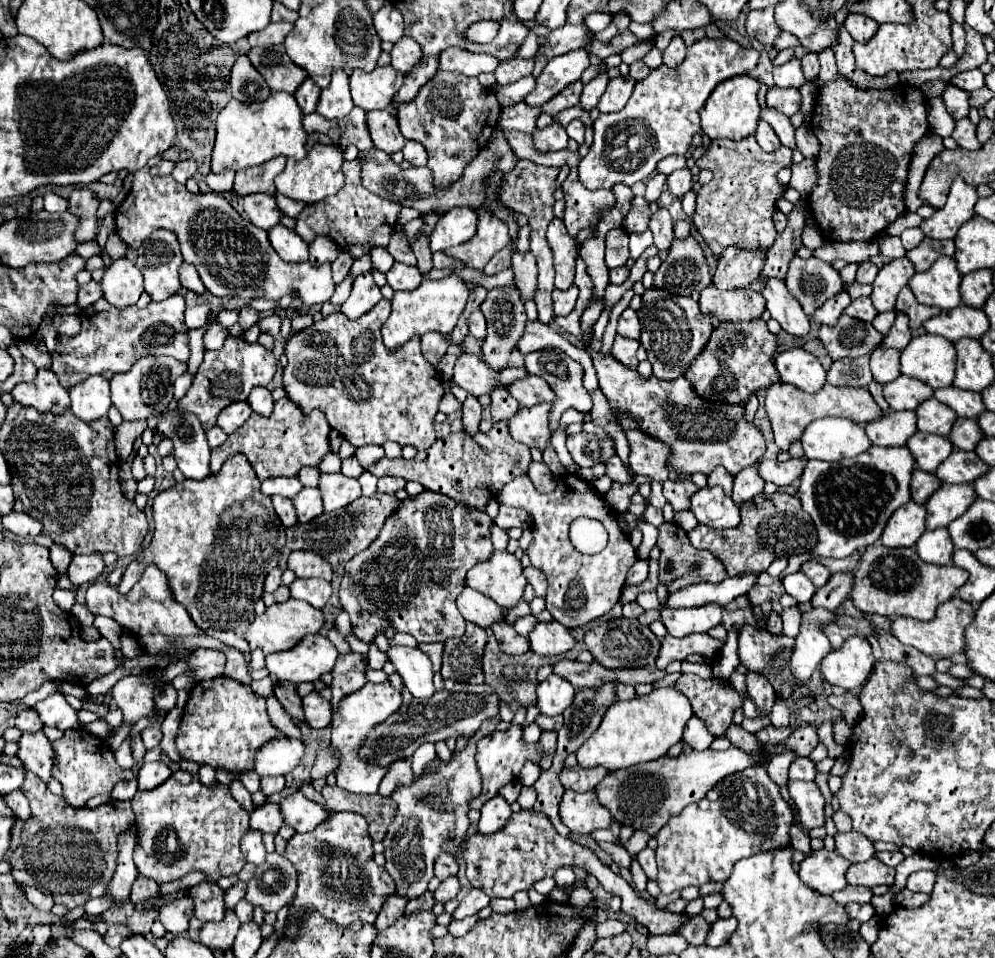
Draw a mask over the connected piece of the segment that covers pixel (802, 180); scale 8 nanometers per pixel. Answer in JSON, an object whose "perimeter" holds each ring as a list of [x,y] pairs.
{"perimeter":[[[804,158],[800,164],[792,164],[790,168],[792,168],[790,186],[796,188],[802,194],[802,198],[808,198],[808,192],[816,184],[816,166],[814,166],[814,160]]]}

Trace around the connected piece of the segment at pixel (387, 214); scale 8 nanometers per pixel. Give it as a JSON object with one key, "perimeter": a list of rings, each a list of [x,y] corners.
{"perimeter":[[[352,160],[352,162],[344,162],[342,170],[346,176],[346,184],[344,188],[336,194],[326,198],[322,204],[314,204],[314,206],[306,206],[300,216],[296,218],[296,232],[300,232],[302,240],[306,242],[314,242],[316,236],[330,236],[340,250],[348,252],[352,256],[352,260],[358,260],[366,254],[372,252],[372,248],[388,246],[392,228],[396,226],[396,218],[400,214],[400,204],[382,200],[380,196],[366,192],[366,188],[360,184],[360,162]]]}

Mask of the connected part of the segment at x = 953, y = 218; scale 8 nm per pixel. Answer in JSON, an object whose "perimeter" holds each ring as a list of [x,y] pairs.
{"perimeter":[[[954,180],[946,206],[936,210],[934,216],[922,220],[920,228],[928,238],[954,238],[958,228],[974,216],[976,200],[978,194],[974,186],[964,184],[964,180]]]}

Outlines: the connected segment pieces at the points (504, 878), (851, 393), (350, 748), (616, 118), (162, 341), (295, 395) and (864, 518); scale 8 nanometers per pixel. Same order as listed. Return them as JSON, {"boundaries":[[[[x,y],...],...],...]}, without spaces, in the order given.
{"boundaries":[[[[522,810],[518,814],[512,814],[502,830],[494,834],[474,834],[464,840],[450,840],[444,844],[444,850],[452,856],[462,856],[466,860],[466,876],[470,884],[486,892],[490,898],[512,898],[514,892],[530,890],[534,882],[552,876],[556,868],[576,864],[586,872],[592,872],[610,894],[618,894],[622,898],[622,910],[634,922],[646,926],[650,934],[676,934],[686,922],[682,920],[682,914],[658,910],[652,900],[640,898],[630,888],[630,884],[622,876],[614,874],[606,864],[602,864],[592,850],[572,842],[570,838],[562,838],[542,812],[536,814],[534,810]]],[[[778,382],[778,384],[768,386],[764,406],[766,406],[766,414],[772,422],[774,440],[782,452],[788,452],[794,442],[802,440],[804,428],[812,420],[818,420],[824,416],[840,416],[840,418],[848,418],[858,424],[868,424],[868,422],[882,418],[882,410],[872,400],[872,394],[866,388],[846,388],[846,386],[832,386],[832,384],[822,386],[822,390],[818,390],[816,394],[806,394],[794,386]]],[[[388,682],[384,684],[364,684],[362,690],[346,696],[340,702],[340,710],[336,712],[334,720],[332,720],[332,742],[330,742],[330,750],[332,756],[338,758],[338,768],[334,770],[336,776],[336,786],[340,786],[346,792],[352,794],[376,794],[378,786],[382,782],[382,778],[386,776],[388,768],[382,768],[366,758],[362,758],[358,754],[358,750],[362,748],[368,732],[382,724],[388,716],[392,716],[398,708],[402,706],[402,696],[396,688],[392,688]]],[[[704,38],[688,48],[688,54],[684,62],[678,68],[660,66],[650,72],[648,78],[636,82],[634,92],[624,106],[622,112],[616,114],[600,114],[600,118],[594,122],[594,144],[590,146],[590,152],[580,160],[578,164],[578,178],[588,190],[612,190],[616,184],[632,186],[640,180],[650,178],[656,172],[656,166],[662,158],[670,154],[686,154],[688,146],[692,144],[692,136],[700,132],[700,118],[698,112],[708,100],[710,92],[716,88],[716,84],[732,78],[748,74],[758,64],[760,52],[754,48],[742,48],[730,38],[718,38],[710,40]]],[[[172,294],[162,302],[150,302],[142,310],[136,306],[118,310],[100,298],[80,312],[80,318],[80,334],[74,338],[60,336],[56,340],[56,352],[52,354],[52,372],[66,390],[94,374],[110,380],[118,372],[128,372],[132,364],[144,356],[172,356],[180,362],[186,362],[190,356],[188,328],[184,326],[184,298],[180,294]]],[[[380,300],[376,308],[356,320],[348,320],[342,312],[334,312],[322,322],[312,324],[310,332],[302,330],[298,334],[292,334],[286,344],[288,366],[284,368],[284,390],[288,392],[288,398],[302,408],[304,414],[310,414],[314,408],[324,410],[330,426],[338,430],[352,446],[382,444],[386,440],[392,440],[400,446],[412,444],[418,450],[426,450],[436,440],[434,416],[438,412],[438,402],[442,400],[444,390],[438,372],[426,362],[420,352],[420,338],[412,338],[396,352],[390,352],[382,344],[380,328],[388,316],[390,302]]],[[[872,446],[860,456],[840,462],[808,460],[800,478],[798,498],[818,530],[818,546],[812,550],[812,556],[846,558],[852,552],[874,544],[882,536],[890,516],[910,500],[912,470],[914,460],[906,446]]]]}

